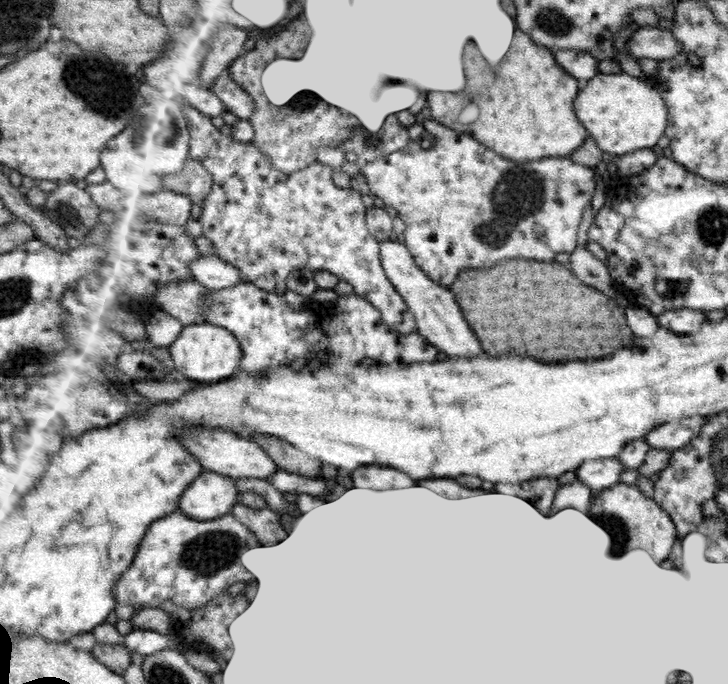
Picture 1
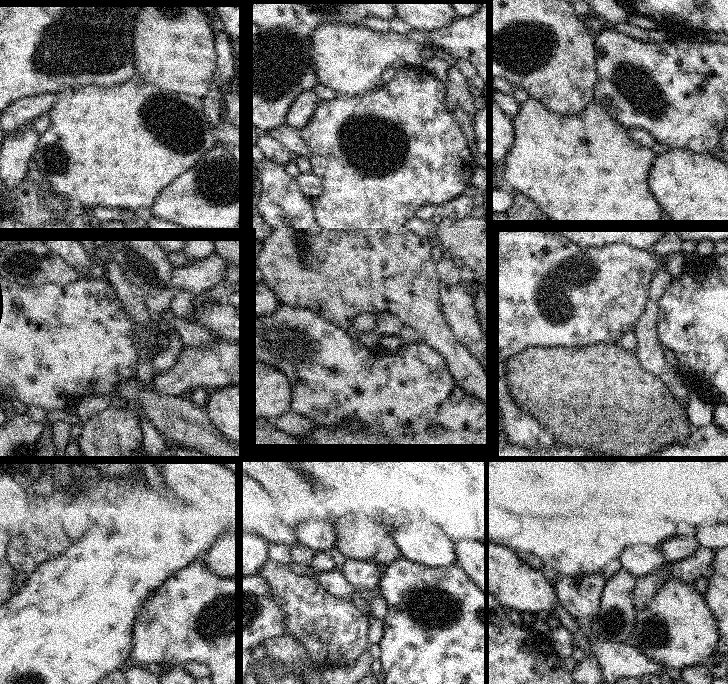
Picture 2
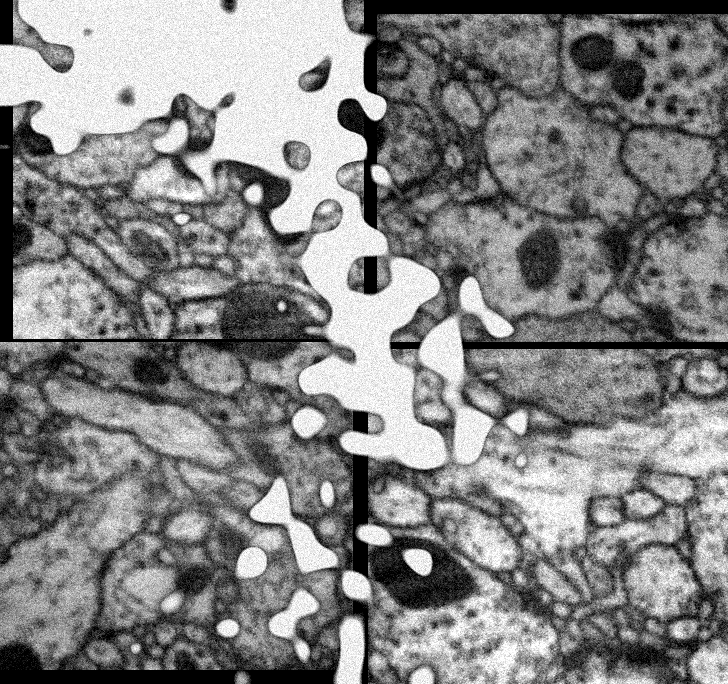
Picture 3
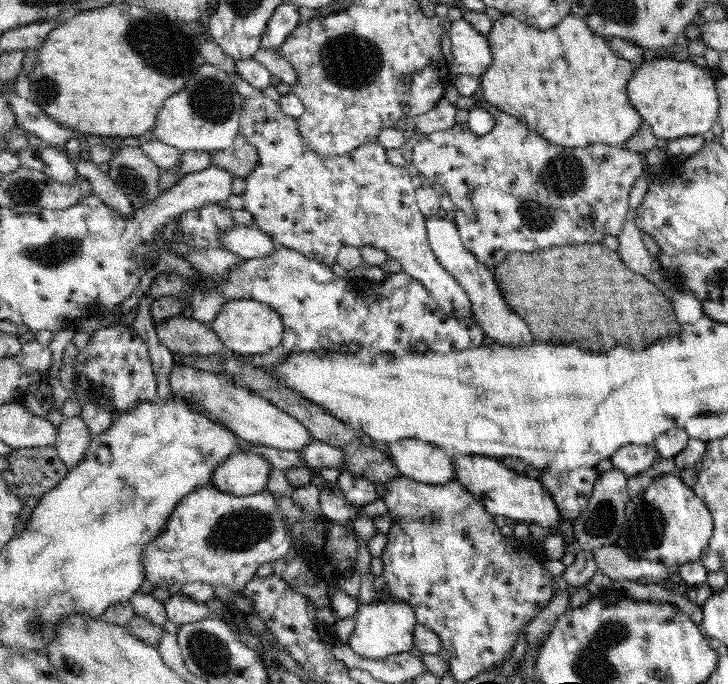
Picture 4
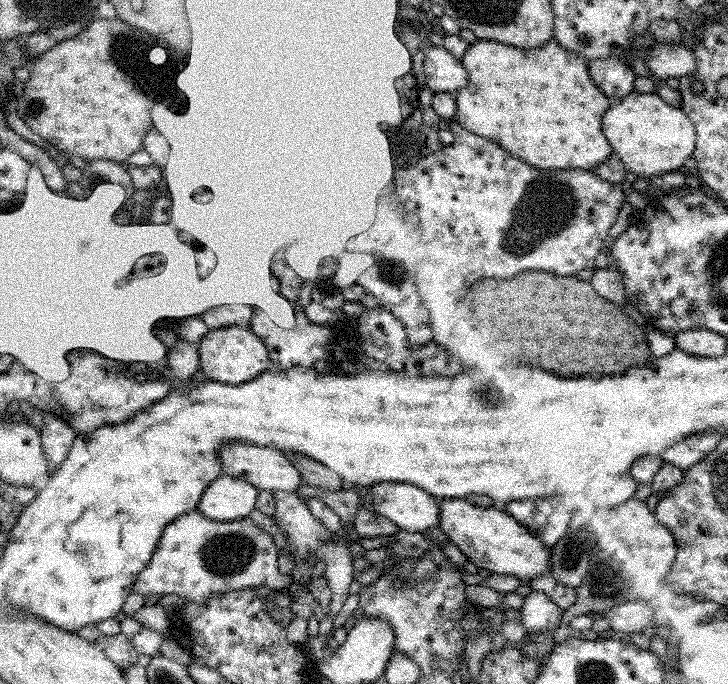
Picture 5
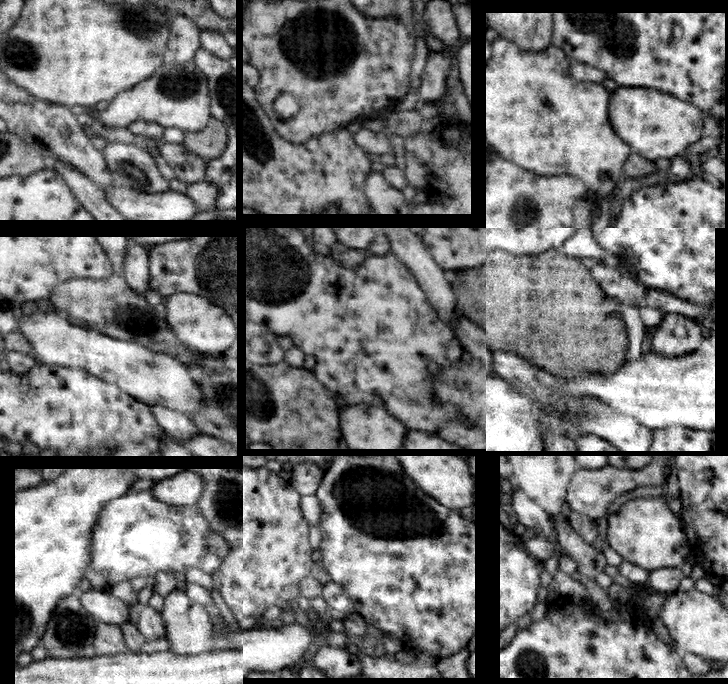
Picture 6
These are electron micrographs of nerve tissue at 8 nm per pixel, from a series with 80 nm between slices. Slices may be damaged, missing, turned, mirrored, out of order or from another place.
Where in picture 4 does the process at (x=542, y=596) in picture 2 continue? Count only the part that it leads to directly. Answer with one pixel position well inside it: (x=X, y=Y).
(x=525, y=501)

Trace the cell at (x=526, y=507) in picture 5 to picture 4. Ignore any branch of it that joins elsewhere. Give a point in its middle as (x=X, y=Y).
(x=570, y=493)

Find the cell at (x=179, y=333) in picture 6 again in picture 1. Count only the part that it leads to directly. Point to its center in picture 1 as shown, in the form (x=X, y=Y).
(x=206, y=353)

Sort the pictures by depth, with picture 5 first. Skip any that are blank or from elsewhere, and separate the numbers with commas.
5, 1, 4, 2, 3, 6

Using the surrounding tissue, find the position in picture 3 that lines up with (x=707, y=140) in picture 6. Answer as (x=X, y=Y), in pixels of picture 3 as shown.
(x=720, y=175)

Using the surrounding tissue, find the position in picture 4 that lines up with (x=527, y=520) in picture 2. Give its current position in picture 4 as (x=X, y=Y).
(x=512, y=428)

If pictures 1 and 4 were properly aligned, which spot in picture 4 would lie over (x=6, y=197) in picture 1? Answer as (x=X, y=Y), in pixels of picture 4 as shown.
(x=65, y=152)

